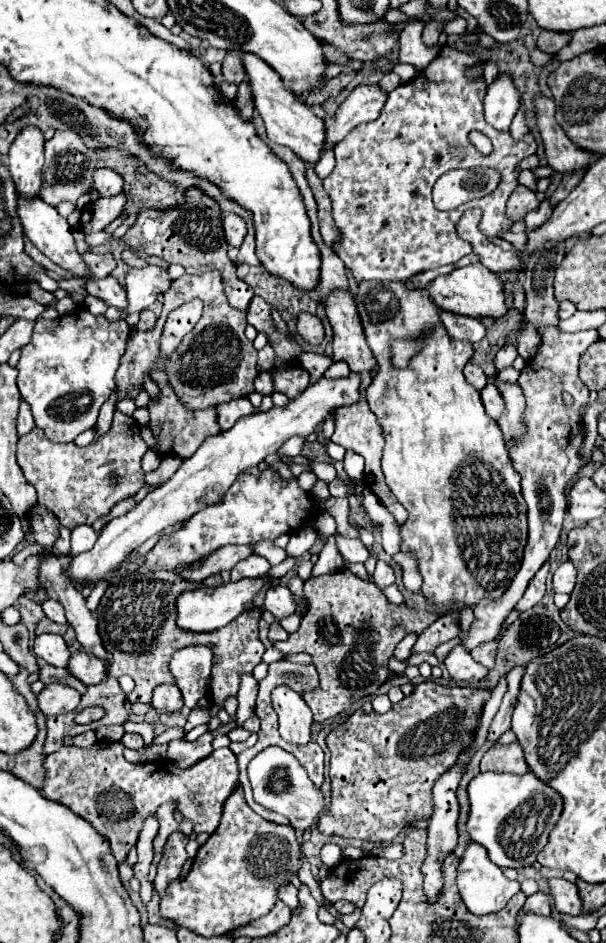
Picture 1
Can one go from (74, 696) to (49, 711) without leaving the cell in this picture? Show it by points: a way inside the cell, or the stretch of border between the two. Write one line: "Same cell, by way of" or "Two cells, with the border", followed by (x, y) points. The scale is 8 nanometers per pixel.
Same cell, by way of (61, 699)

